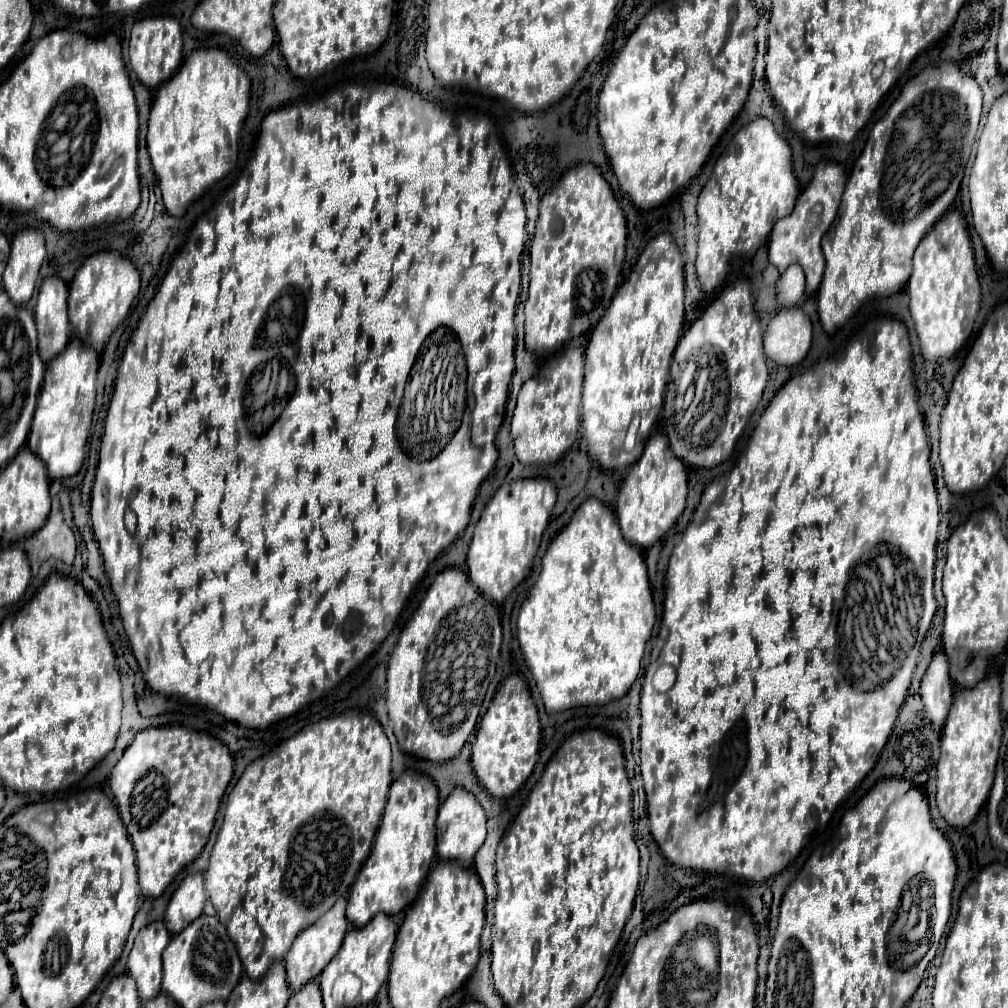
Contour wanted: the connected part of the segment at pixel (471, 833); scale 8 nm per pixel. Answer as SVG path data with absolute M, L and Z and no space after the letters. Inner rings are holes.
M455 788L449 794L449 798L441 804L439 814L437 814L437 858L441 862L455 860L455 862L463 864L465 868L469 868L473 864L475 852L483 846L483 840L487 834L485 822L487 822L487 818L485 818L481 804L477 802L477 798L463 788Z

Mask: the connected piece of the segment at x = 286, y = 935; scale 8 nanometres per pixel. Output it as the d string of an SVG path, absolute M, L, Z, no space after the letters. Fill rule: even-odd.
M349 710L339 716L319 720L315 724L303 728L293 738L277 743L269 753L257 758L255 762L251 762L245 768L237 786L229 794L225 820L219 830L215 848L211 852L209 868L205 872L205 890L207 890L207 896L215 908L221 924L227 928L227 934L231 936L233 944L237 946L239 958L241 958L243 968L249 978L261 980L275 960L285 958L295 936L299 932L303 932L303 928L315 924L335 904L335 900L339 896L345 896L349 892L349 886L353 884L359 868L363 866L363 860L367 860L367 856L371 852L371 844L373 844L375 832L379 828L379 820L381 820L381 814L383 814L383 808L387 802L387 792L389 792L391 780L393 780L391 778L391 744L387 740L387 734L383 732L383 726L377 724L377 720L365 710Z

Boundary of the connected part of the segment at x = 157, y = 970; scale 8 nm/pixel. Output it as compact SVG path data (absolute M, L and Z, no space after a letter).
M163 920L145 926L135 938L127 962L127 974L135 980L139 998L143 1002L155 998L161 992L161 978L163 978L161 954L169 944L169 940L171 936Z

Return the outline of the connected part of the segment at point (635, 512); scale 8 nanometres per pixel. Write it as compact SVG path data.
M663 434L653 436L643 456L625 474L617 496L617 520L623 538L641 550L651 548L683 514L687 500L687 468L683 460L675 458Z

